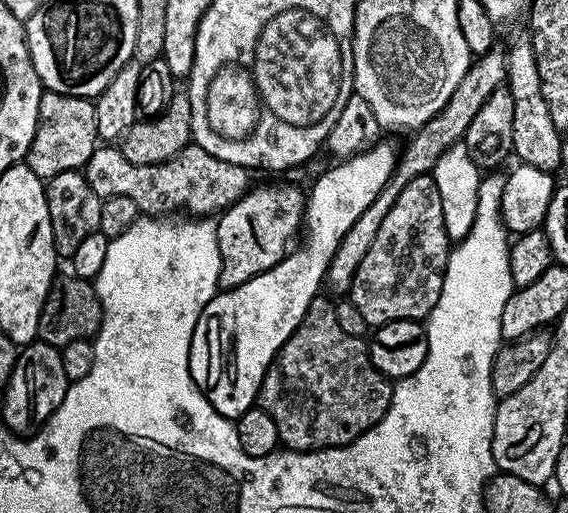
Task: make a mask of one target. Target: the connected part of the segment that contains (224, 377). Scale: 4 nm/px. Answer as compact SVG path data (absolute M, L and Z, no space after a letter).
M377 141L362 153L333 162L329 171L322 172L312 192L309 190L306 195L306 226L299 240L300 248L298 243L281 263L250 281L221 290L198 317L190 345L190 373L222 417L235 421L257 402L264 374L276 352L282 349L294 329L298 329L312 298L321 294L328 263L342 237L346 237L350 225L366 213L374 197L378 197L390 181L396 168L398 147L384 142Z

